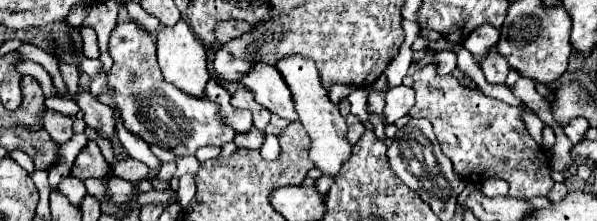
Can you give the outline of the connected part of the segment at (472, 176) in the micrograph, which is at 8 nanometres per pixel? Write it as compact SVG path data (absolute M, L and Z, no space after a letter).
M426 65L416 71L412 87L416 91L416 103L408 117L428 119L432 123L442 153L452 161L460 177L470 183L482 183L490 177L504 179L510 185L510 195L518 199L548 195L554 185L548 159L544 159L538 143L520 121L520 115L528 111L526 105L510 107L498 99L486 97L478 89L466 89L452 75L438 75L436 65Z

